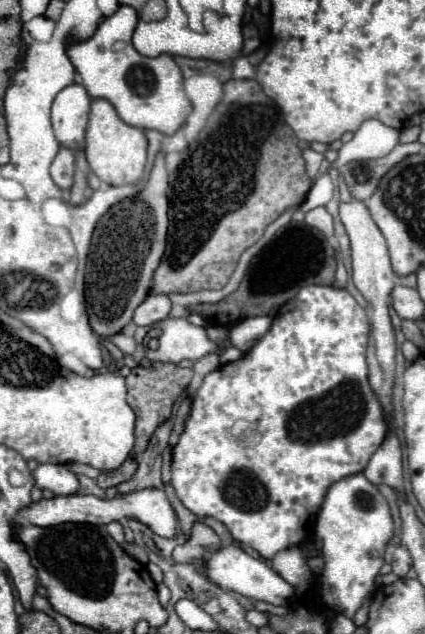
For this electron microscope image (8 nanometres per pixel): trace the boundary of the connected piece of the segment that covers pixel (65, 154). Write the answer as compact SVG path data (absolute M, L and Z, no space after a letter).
M62 146L58 156L52 162L50 174L52 174L52 180L56 182L56 186L60 186L62 190L68 190L74 182L74 152Z

